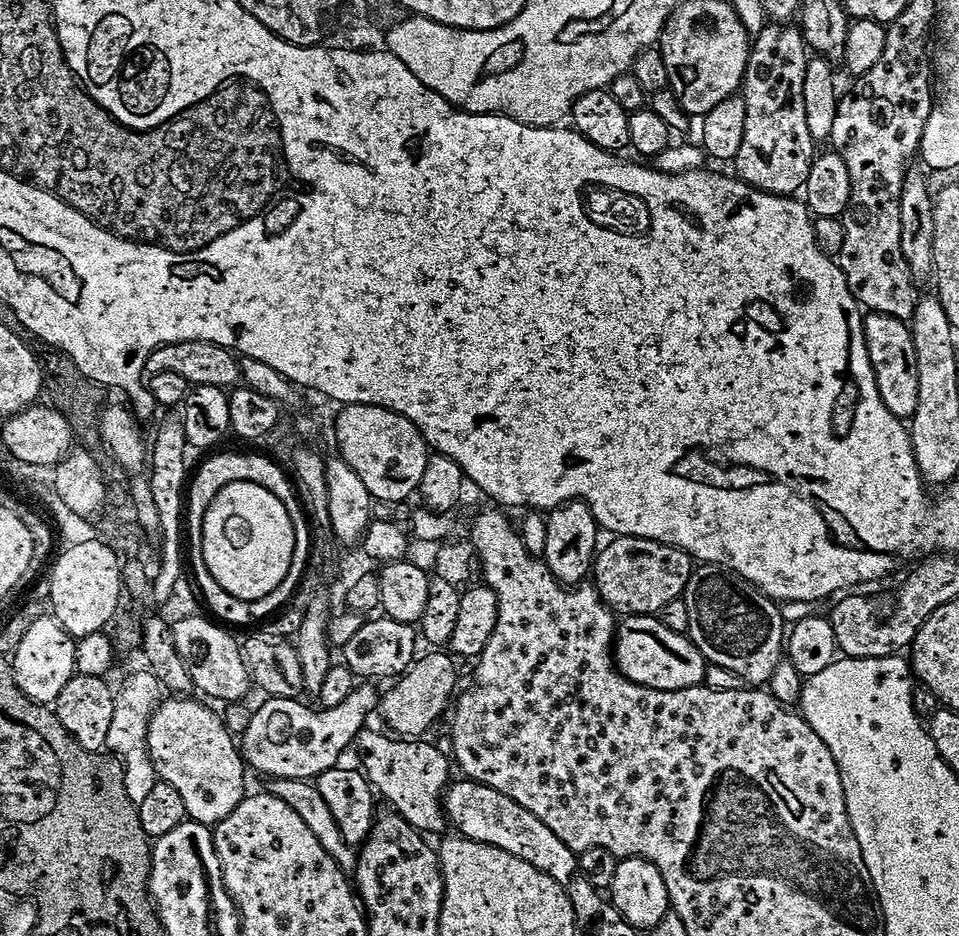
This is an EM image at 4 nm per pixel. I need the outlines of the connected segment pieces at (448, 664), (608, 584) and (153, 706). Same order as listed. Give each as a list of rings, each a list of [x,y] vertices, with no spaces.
[[[432,650],[430,654],[421,655],[403,676],[378,702],[378,716],[390,728],[391,733],[402,738],[420,738],[434,722],[451,705],[457,693],[457,661],[445,651]]]
[[[621,536],[611,541],[608,549],[601,551],[594,561],[594,587],[600,592],[602,599],[614,613],[621,617],[655,616],[663,613],[670,602],[681,599],[684,587],[688,584],[694,571],[694,561],[681,548],[669,548],[666,544],[659,544],[653,540],[643,540],[633,536]]]
[[[154,674],[139,675],[132,679],[131,683],[121,683],[115,693],[113,721],[106,734],[106,744],[108,740],[109,748],[107,751],[124,765],[126,794],[130,802],[134,802],[137,806],[158,792],[158,786],[156,786],[158,777],[147,750],[147,731],[150,730],[150,720],[160,704],[160,702],[154,702],[154,698],[162,698],[161,685]]]

